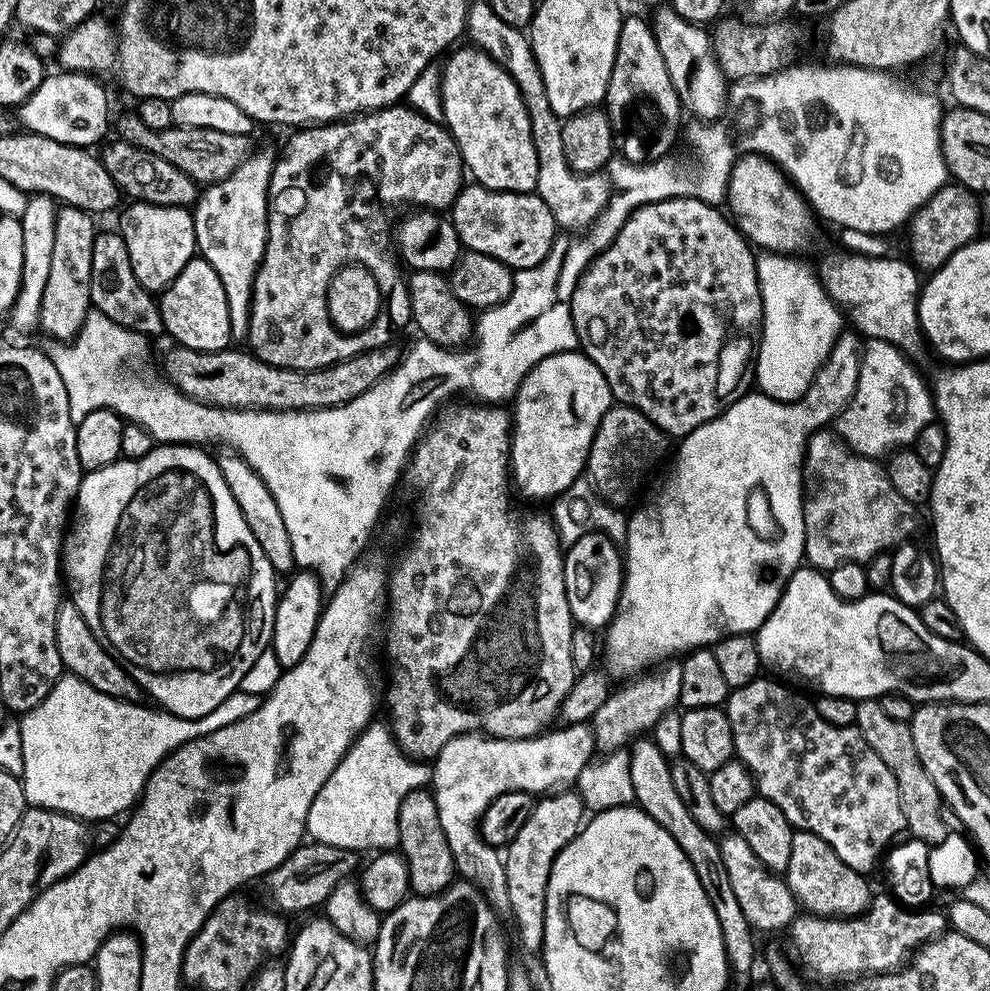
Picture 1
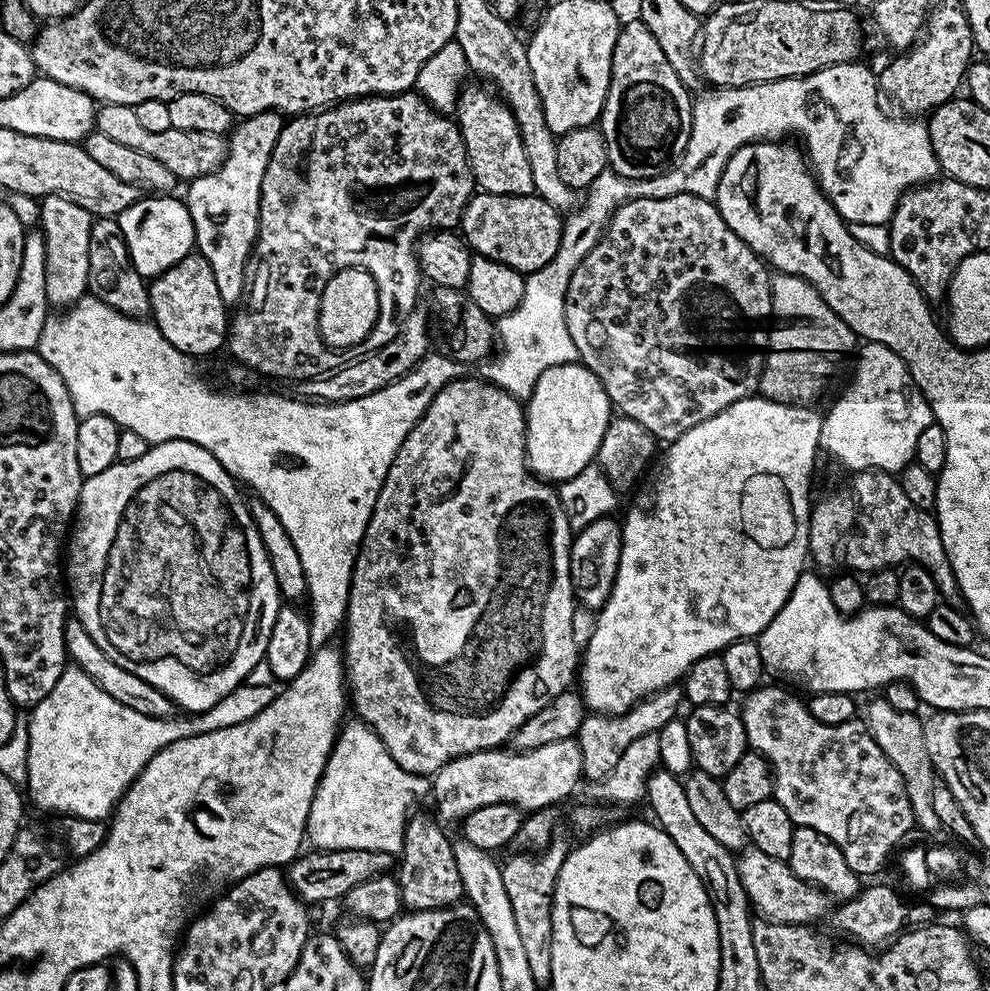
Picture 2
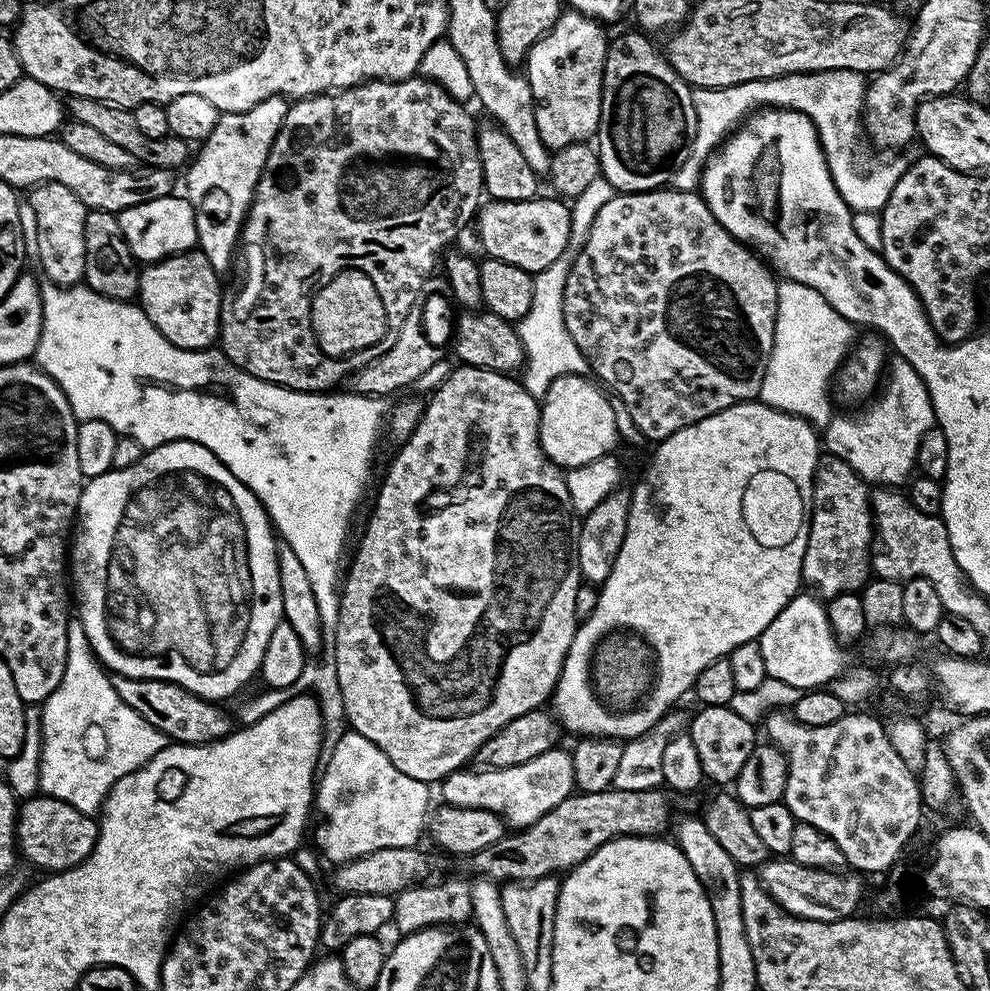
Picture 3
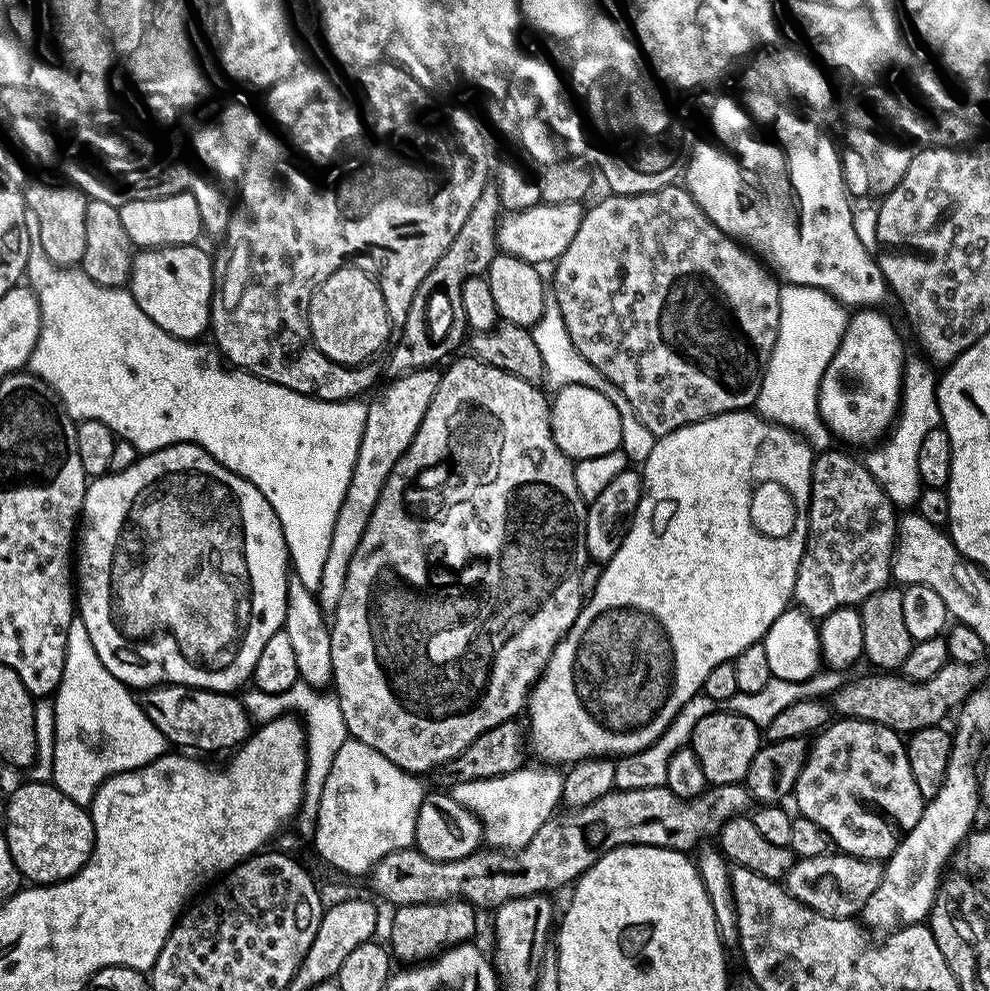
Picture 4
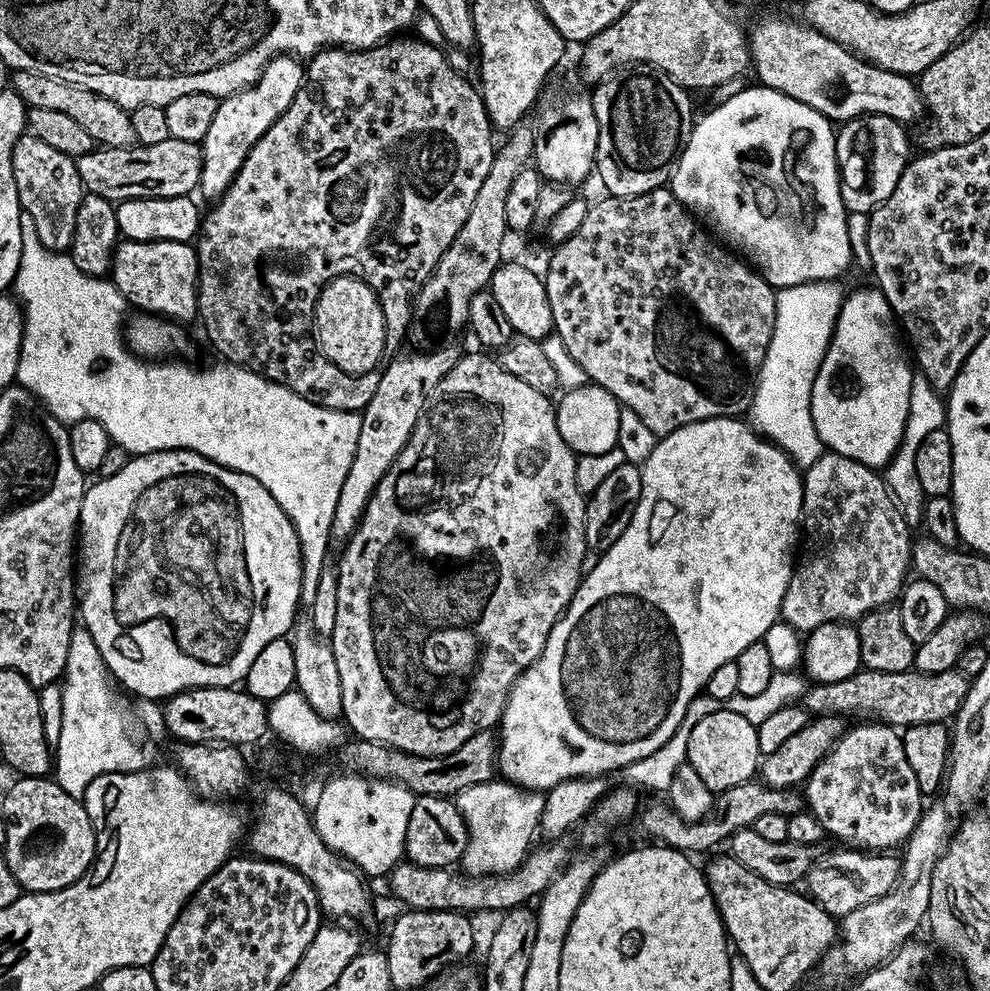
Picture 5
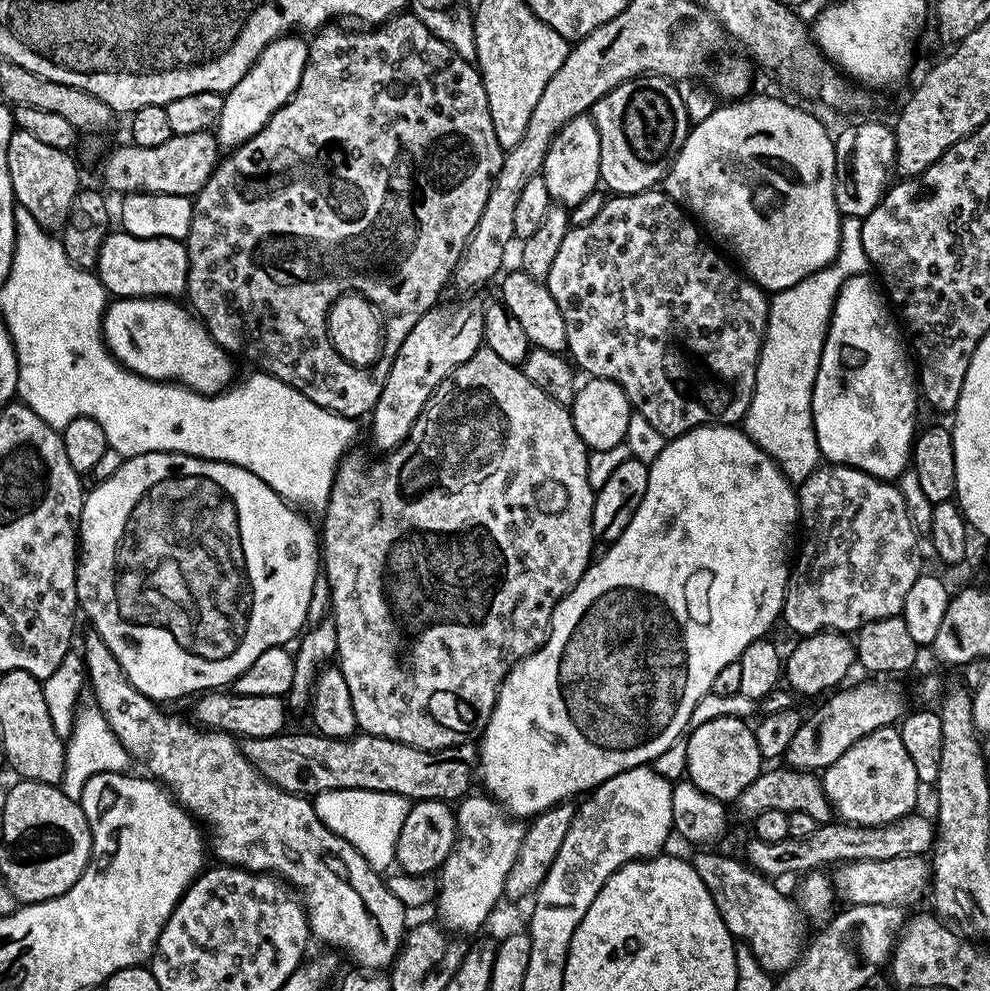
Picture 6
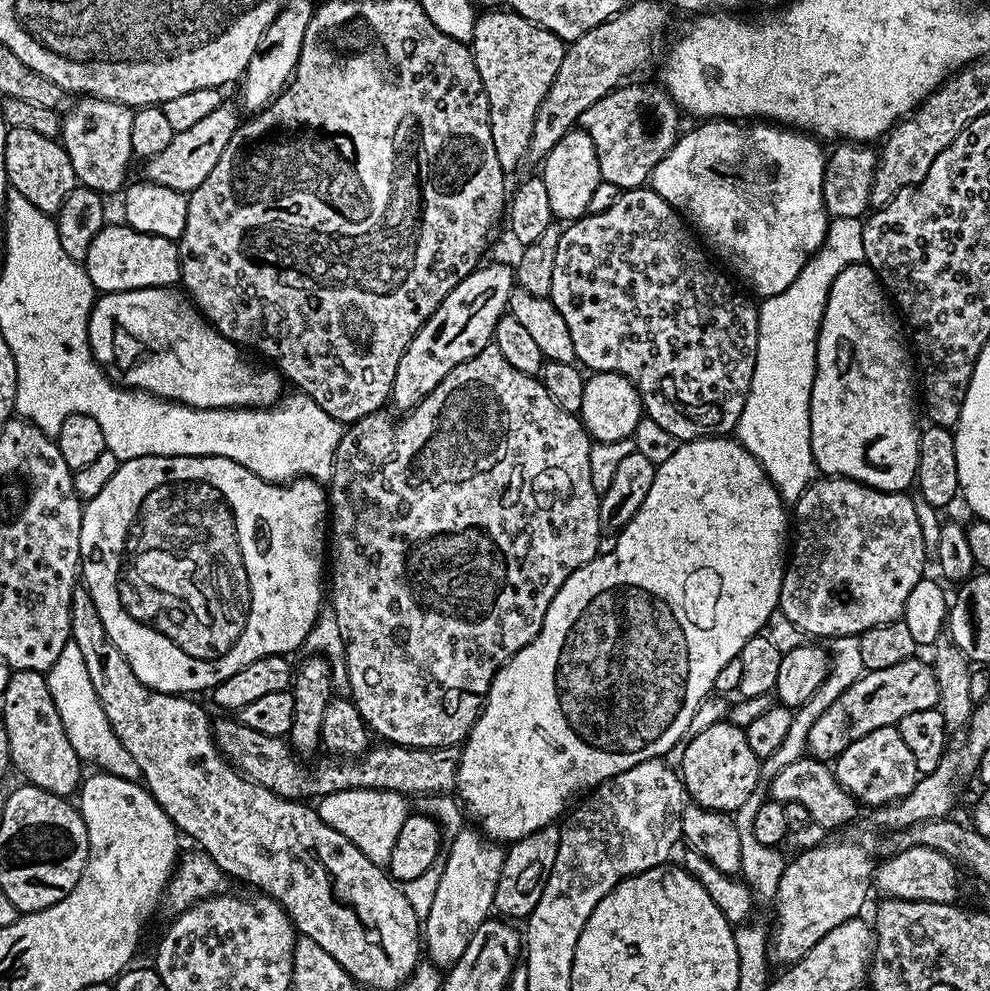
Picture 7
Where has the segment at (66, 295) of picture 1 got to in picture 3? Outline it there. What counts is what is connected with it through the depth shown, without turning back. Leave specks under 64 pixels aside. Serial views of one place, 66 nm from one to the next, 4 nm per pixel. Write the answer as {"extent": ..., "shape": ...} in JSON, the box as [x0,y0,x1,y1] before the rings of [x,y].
{"extent":[26,182,89,288],"shape":[[[58,182],[38,184],[26,196],[27,202],[35,213],[38,226],[37,250],[40,268],[44,271],[43,279],[50,284],[58,284],[61,288],[71,288],[84,278],[86,266],[86,214],[89,209],[74,194],[74,190],[66,190]]]}

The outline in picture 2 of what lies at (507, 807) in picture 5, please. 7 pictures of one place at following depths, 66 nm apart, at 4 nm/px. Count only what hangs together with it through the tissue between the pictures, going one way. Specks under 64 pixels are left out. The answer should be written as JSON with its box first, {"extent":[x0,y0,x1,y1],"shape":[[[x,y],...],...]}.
{"extent":[434,739,582,821],"shape":[[[575,739],[550,742],[546,746],[538,746],[538,750],[514,752],[511,750],[489,750],[487,752],[471,752],[465,756],[454,758],[446,766],[442,766],[434,776],[434,796],[436,792],[436,808],[439,819],[459,821],[474,810],[491,804],[517,804],[526,812],[551,809],[552,804],[568,796],[582,780],[582,750]]]}

